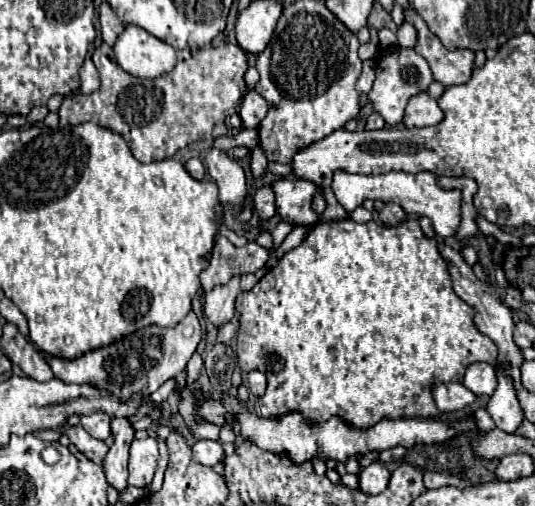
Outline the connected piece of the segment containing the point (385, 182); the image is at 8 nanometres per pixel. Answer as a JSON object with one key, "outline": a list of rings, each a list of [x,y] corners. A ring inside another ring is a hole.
{"outline":[[[337,170],[333,174],[333,184],[331,184],[337,202],[347,210],[353,212],[357,206],[363,204],[365,198],[371,200],[381,200],[381,202],[395,202],[403,206],[407,214],[417,214],[417,216],[427,216],[433,222],[435,234],[441,238],[453,236],[459,228],[461,222],[461,192],[457,190],[443,190],[437,184],[437,176],[433,172],[417,172],[417,174],[407,174],[407,172],[389,172],[389,174],[349,174],[343,170]]]}

